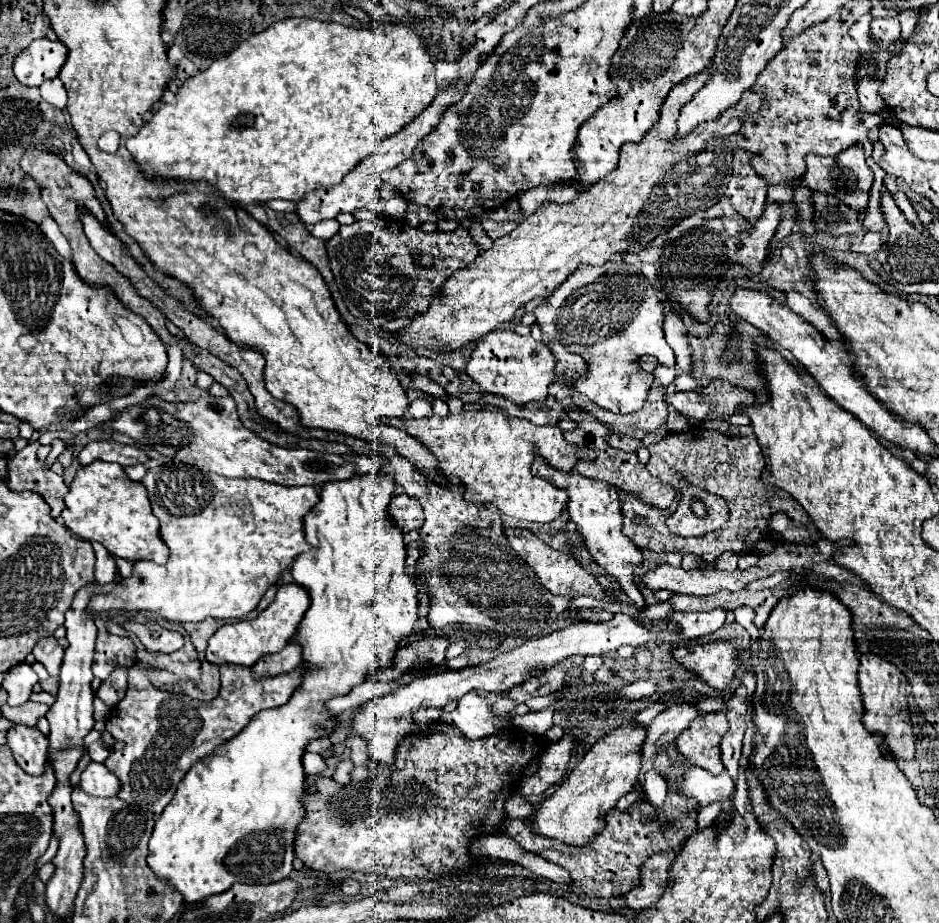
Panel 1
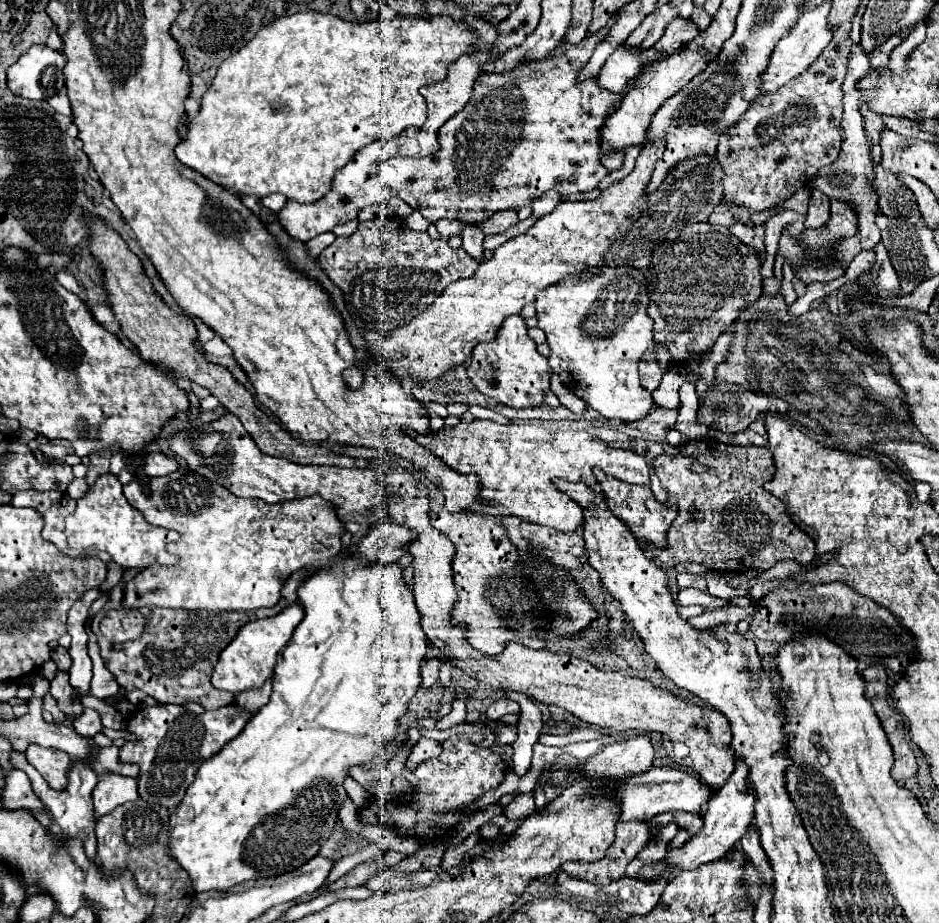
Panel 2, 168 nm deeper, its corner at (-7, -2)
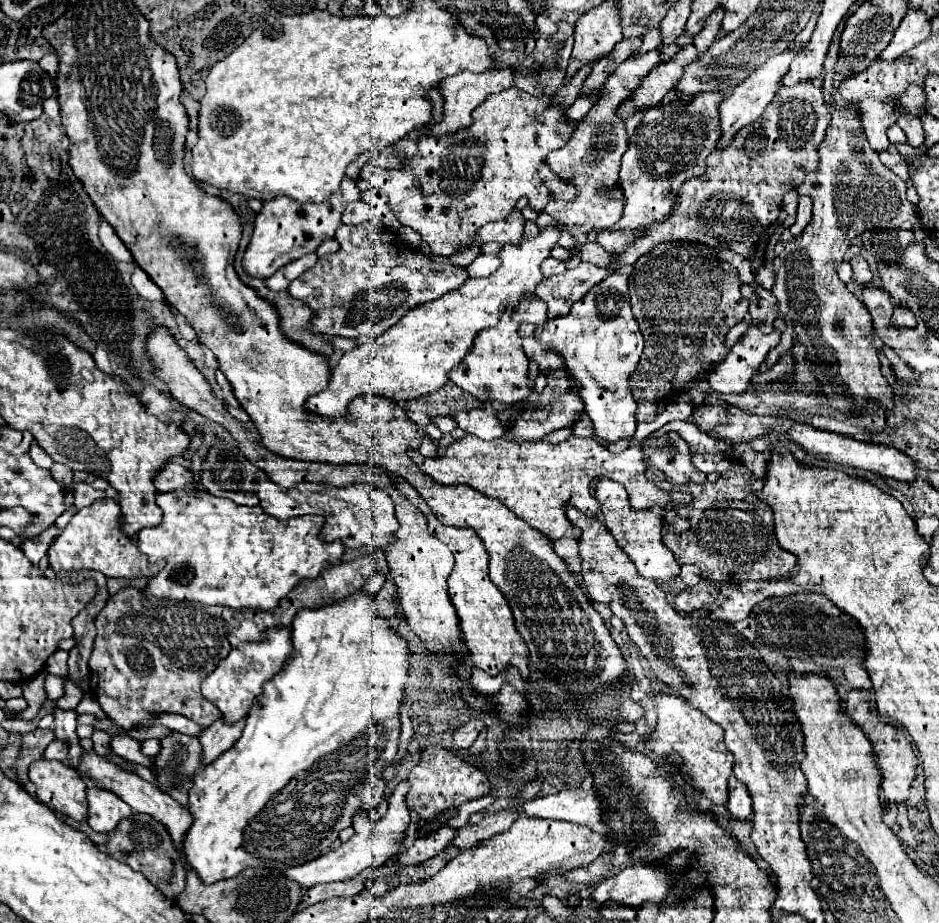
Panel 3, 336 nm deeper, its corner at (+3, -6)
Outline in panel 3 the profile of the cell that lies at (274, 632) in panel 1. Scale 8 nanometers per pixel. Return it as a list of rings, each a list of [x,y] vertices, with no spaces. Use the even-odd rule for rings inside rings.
[[[277,626],[277,630],[269,630],[269,634],[265,634],[265,640],[247,642],[245,646],[231,650],[229,656],[221,660],[219,666],[213,670],[213,674],[205,678],[205,682],[201,684],[201,692],[209,702],[213,702],[221,710],[221,714],[229,722],[235,722],[249,712],[255,696],[261,694],[263,682],[281,670],[291,650],[293,650],[291,630],[285,630],[285,626]],[[239,668],[247,668],[247,670],[239,670]]]

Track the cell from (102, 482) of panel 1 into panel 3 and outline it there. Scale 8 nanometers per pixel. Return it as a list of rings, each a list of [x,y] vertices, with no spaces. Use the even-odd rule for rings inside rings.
[[[99,498],[91,506],[81,508],[71,522],[63,528],[63,532],[51,542],[49,550],[49,564],[55,572],[61,570],[99,570],[105,576],[115,578],[139,578],[139,576],[155,576],[159,572],[157,564],[149,564],[147,556],[139,552],[133,538],[129,538],[121,528],[121,510],[119,504],[111,498]]]

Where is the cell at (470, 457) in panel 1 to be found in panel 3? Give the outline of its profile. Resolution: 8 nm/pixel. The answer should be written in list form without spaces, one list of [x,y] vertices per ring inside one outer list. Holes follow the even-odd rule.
[[[465,434],[461,440],[455,440],[453,444],[449,444],[437,458],[425,458],[421,454],[413,454],[411,456],[413,462],[421,468],[423,474],[431,476],[435,482],[439,484],[467,484],[483,494],[487,494],[489,498],[497,498],[501,500],[517,518],[521,518],[523,522],[527,522],[529,526],[537,528],[541,534],[545,534],[547,538],[555,540],[555,538],[579,538],[581,530],[575,528],[569,518],[563,512],[565,504],[573,504],[577,506],[581,512],[585,510],[585,514],[589,516],[597,516],[597,500],[591,496],[591,480],[593,478],[611,478],[619,484],[625,486],[625,490],[629,492],[629,502],[633,508],[637,510],[645,510],[651,506],[667,506],[671,502],[689,502],[689,496],[685,498],[677,498],[677,492],[665,492],[661,488],[657,488],[653,482],[649,482],[645,478],[645,456],[641,452],[641,446],[629,446],[625,452],[621,454],[613,454],[607,450],[607,446],[603,446],[599,440],[595,438],[579,438],[579,436],[569,436],[565,442],[559,444],[551,444],[547,440],[537,440],[537,442],[513,442],[507,438],[499,438],[493,442],[481,440],[481,438],[473,438],[469,434]]]

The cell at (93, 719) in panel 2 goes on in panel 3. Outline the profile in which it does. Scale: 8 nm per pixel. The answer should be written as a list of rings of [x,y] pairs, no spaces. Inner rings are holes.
[[[53,740],[47,750],[45,750],[45,758],[47,760],[61,760],[65,762],[67,760],[67,752],[69,752],[69,742],[67,740]]]

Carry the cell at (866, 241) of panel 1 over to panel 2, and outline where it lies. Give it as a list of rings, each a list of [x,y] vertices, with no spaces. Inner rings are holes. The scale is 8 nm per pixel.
[[[863,250],[863,252],[859,252],[859,254],[853,258],[853,262],[847,266],[845,276],[843,276],[843,278],[837,278],[837,280],[833,280],[833,284],[835,284],[837,288],[841,288],[845,282],[851,282],[851,280],[859,278],[861,274],[869,272],[869,268],[871,268],[873,264],[875,264],[875,254],[873,254],[873,252]]]

